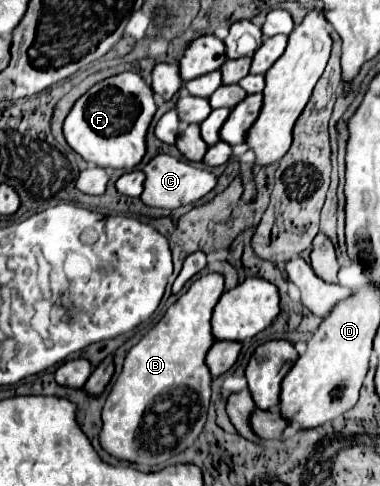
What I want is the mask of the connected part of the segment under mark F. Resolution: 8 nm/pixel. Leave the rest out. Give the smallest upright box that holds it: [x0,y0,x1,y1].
[63,72,157,170]

